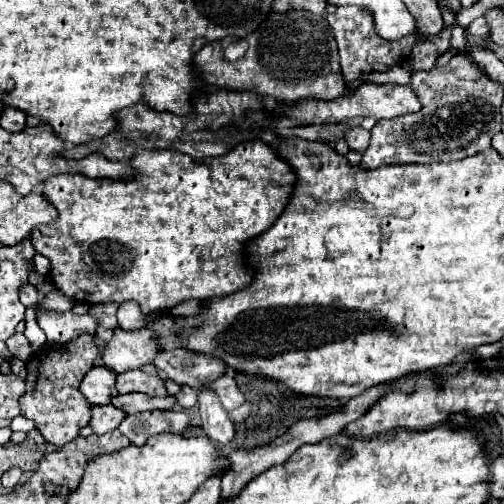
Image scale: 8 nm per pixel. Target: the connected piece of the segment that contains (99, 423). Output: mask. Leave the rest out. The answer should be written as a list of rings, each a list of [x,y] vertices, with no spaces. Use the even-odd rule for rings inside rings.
[[[101,405],[93,407],[93,417],[91,417],[91,427],[97,435],[103,435],[107,431],[113,431],[119,427],[121,419],[125,419],[125,411],[113,407],[113,405]]]

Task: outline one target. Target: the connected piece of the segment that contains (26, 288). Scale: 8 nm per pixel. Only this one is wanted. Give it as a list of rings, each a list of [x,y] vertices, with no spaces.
[[[23,285],[21,287],[21,303],[25,307],[35,307],[39,303],[39,295],[37,295],[37,289],[33,285]]]

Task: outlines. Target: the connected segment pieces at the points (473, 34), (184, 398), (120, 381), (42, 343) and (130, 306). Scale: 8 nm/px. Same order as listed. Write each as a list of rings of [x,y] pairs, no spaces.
[[[485,17],[475,19],[475,21],[465,29],[465,33],[467,33],[467,47],[465,47],[465,51],[457,51],[457,53],[469,55],[469,53],[471,53],[471,45],[473,45],[473,43],[477,43],[477,45],[481,45],[481,47],[485,47],[483,39],[485,39],[485,37],[489,37],[489,27],[487,27]]]
[[[183,387],[181,389],[181,393],[177,393],[175,397],[177,397],[177,403],[181,405],[181,407],[185,407],[185,409],[189,409],[189,407],[193,407],[195,403],[197,403],[197,391],[195,389],[191,389],[191,387]]]
[[[125,371],[117,375],[117,391],[119,393],[147,393],[147,395],[167,395],[165,383],[161,377],[147,375],[143,371]]]
[[[27,309],[27,315],[25,315],[25,323],[27,323],[27,329],[25,329],[25,337],[29,339],[31,347],[35,353],[39,353],[41,349],[47,347],[47,339],[45,339],[45,333],[41,331],[39,323],[37,323],[37,313],[35,309]]]
[[[133,301],[119,305],[117,319],[119,319],[119,327],[125,329],[125,331],[135,331],[135,329],[141,329],[141,327],[147,327],[147,323],[149,323],[149,315],[143,317],[137,303],[133,303]]]

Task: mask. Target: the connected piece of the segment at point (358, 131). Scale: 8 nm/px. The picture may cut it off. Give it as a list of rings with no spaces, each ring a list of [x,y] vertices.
[[[351,127],[351,129],[347,131],[347,135],[345,135],[345,141],[347,141],[349,149],[363,153],[365,147],[369,145],[369,131],[365,131],[365,129],[361,129],[361,127]]]

